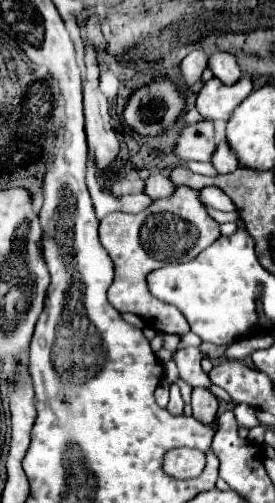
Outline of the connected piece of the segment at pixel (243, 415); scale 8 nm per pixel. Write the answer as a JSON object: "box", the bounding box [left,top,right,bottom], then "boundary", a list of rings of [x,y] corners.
{"box":[233,405,259,429],"boundary":[[[237,405],[237,407],[233,409],[233,413],[235,413],[235,419],[237,419],[237,427],[239,427],[239,429],[241,429],[241,427],[251,429],[251,427],[259,424],[257,415],[255,415],[255,409],[251,409],[249,405]]]}

